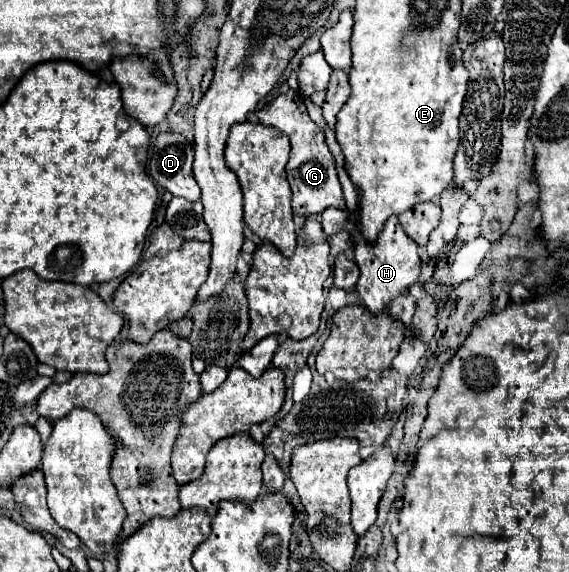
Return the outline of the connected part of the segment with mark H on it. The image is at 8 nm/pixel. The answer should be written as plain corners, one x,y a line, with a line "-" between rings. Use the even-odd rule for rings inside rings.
389,217
385,229
379,233
375,247
357,239
357,245
353,247
353,259
361,271
361,277
357,281
357,293
361,295
363,305
373,315
383,313
397,295
405,295
411,289
411,285
419,281
421,265
423,265
417,243
405,235
397,217

